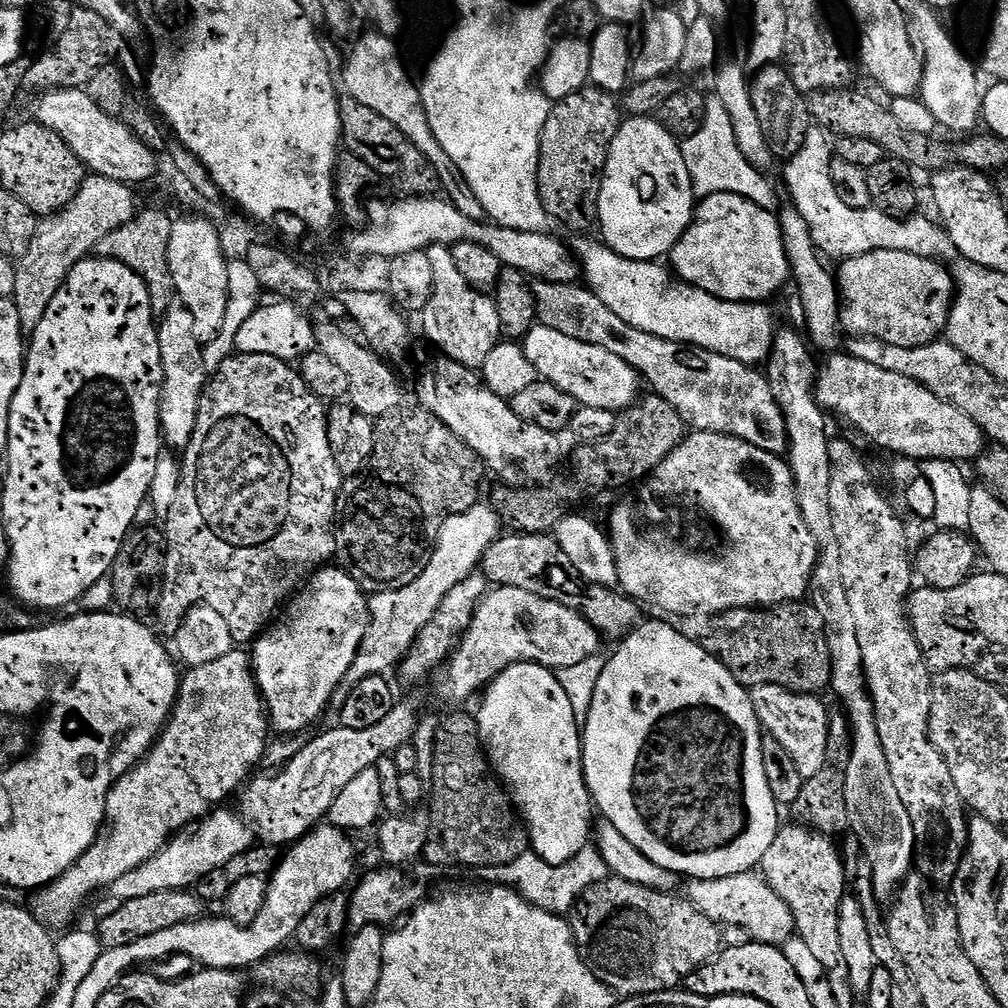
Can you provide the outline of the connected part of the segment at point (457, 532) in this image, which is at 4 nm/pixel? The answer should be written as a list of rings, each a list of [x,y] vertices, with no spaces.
[[[481,502],[462,514],[448,516],[446,522],[442,522],[442,526],[438,530],[436,545],[432,548],[432,557],[428,559],[428,564],[422,570],[422,574],[418,574],[418,578],[414,578],[414,582],[410,582],[410,586],[402,586],[393,592],[374,592],[368,596],[368,629],[358,646],[358,654],[354,658],[350,670],[344,675],[343,687],[350,689],[366,678],[384,676],[391,668],[393,671],[403,660],[405,654],[412,649],[413,642],[426,626],[426,622],[430,622],[430,618],[434,618],[434,614],[442,606],[446,594],[450,594],[450,590],[454,586],[461,584],[464,579],[473,575],[481,567],[486,550],[493,542],[500,539],[501,535],[500,516],[491,503]]]

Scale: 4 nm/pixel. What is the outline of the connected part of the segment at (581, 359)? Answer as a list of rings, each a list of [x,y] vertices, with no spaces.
[[[537,323],[535,328],[531,328],[524,335],[522,347],[524,356],[530,362],[530,366],[534,366],[537,377],[558,386],[558,390],[566,390],[576,399],[577,405],[594,410],[610,410],[619,414],[624,409],[631,408],[637,400],[641,399],[642,377],[640,373],[626,362],[622,362],[622,358],[618,358],[618,354],[610,354],[610,350],[602,350],[602,346],[590,346],[590,342],[570,338],[567,334],[561,334],[559,330]]]

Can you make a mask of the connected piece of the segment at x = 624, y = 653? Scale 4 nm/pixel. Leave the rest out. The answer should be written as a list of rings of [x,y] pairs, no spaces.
[[[648,620],[636,625],[632,629],[629,636],[624,637],[619,641],[616,653],[611,657],[610,655],[605,659],[604,669],[598,678],[598,686],[594,686],[594,698],[590,702],[590,714],[582,721],[582,743],[584,746],[584,776],[585,782],[588,784],[589,794],[591,796],[591,803],[594,805],[595,811],[599,813],[603,819],[610,821],[612,825],[617,828],[618,834],[622,834],[622,838],[626,838],[626,842],[630,842],[630,846],[638,846],[638,850],[642,850],[642,854],[646,854],[646,858],[650,858],[650,862],[654,862],[658,866],[662,866],[666,870],[675,872],[677,877],[691,878],[692,880],[717,880],[718,878],[726,878],[734,874],[742,874],[743,872],[753,871],[757,866],[763,865],[764,855],[766,850],[770,850],[770,842],[774,842],[774,838],[780,833],[782,821],[780,821],[781,809],[774,800],[774,795],[771,794],[770,783],[766,778],[766,766],[762,766],[762,742],[765,738],[765,733],[760,726],[760,719],[754,710],[754,702],[752,701],[752,694],[748,688],[741,685],[735,680],[734,674],[730,672],[723,665],[717,657],[708,653],[703,643],[691,640],[688,636],[683,636],[678,629],[672,624],[663,624],[660,620]]]

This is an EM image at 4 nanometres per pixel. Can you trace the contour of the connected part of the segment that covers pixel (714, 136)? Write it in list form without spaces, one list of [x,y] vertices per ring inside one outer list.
[[[712,98],[705,103],[702,126],[683,141],[682,147],[686,170],[690,170],[692,179],[693,197],[738,194],[763,208],[772,210],[777,207],[775,186],[738,150],[738,138],[734,138],[734,126],[730,126],[730,114],[726,114],[726,106],[722,106],[720,100]]]

